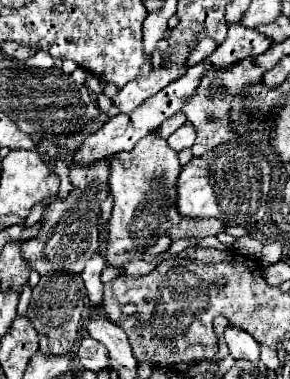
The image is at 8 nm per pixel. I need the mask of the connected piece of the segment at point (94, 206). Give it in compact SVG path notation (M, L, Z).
M110 159L94 161L88 165L80 165L76 161L68 163L70 167L70 183L74 183L74 191L68 199L62 199L60 195L52 195L50 199L44 199L44 215L40 219L42 231L26 243L22 243L22 255L30 261L32 269L36 269L40 275L56 271L56 269L68 269L82 273L84 263L90 259L94 251L98 251L98 219L100 219L100 205L110 195L108 187L108 175L110 175Z

